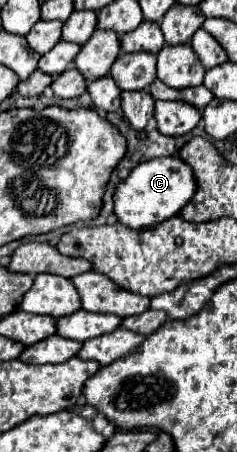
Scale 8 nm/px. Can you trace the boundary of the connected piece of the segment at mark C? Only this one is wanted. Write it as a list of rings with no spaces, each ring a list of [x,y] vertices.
[[[178,156],[172,158],[152,158],[152,162],[140,162],[126,180],[122,180],[114,190],[114,214],[118,222],[122,222],[128,228],[150,228],[154,224],[160,224],[182,210],[182,206],[188,204],[196,190],[196,180],[192,174],[192,168],[182,162]]]

